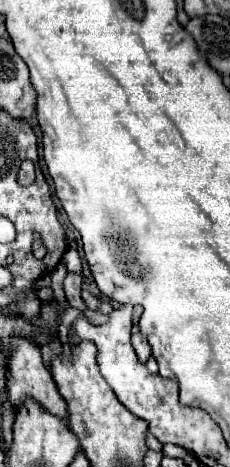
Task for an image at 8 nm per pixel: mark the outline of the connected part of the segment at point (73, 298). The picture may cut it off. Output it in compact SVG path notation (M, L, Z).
M68 274L64 280L64 292L66 292L66 300L72 308L86 310L82 298L80 298L80 284L82 284L82 274Z

